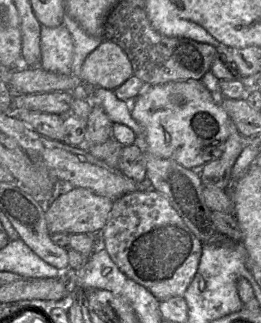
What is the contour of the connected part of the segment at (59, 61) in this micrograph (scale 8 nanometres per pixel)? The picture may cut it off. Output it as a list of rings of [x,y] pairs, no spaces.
[[[41,27],[40,66],[50,72],[61,74],[72,73],[74,45],[69,30],[59,27]]]

